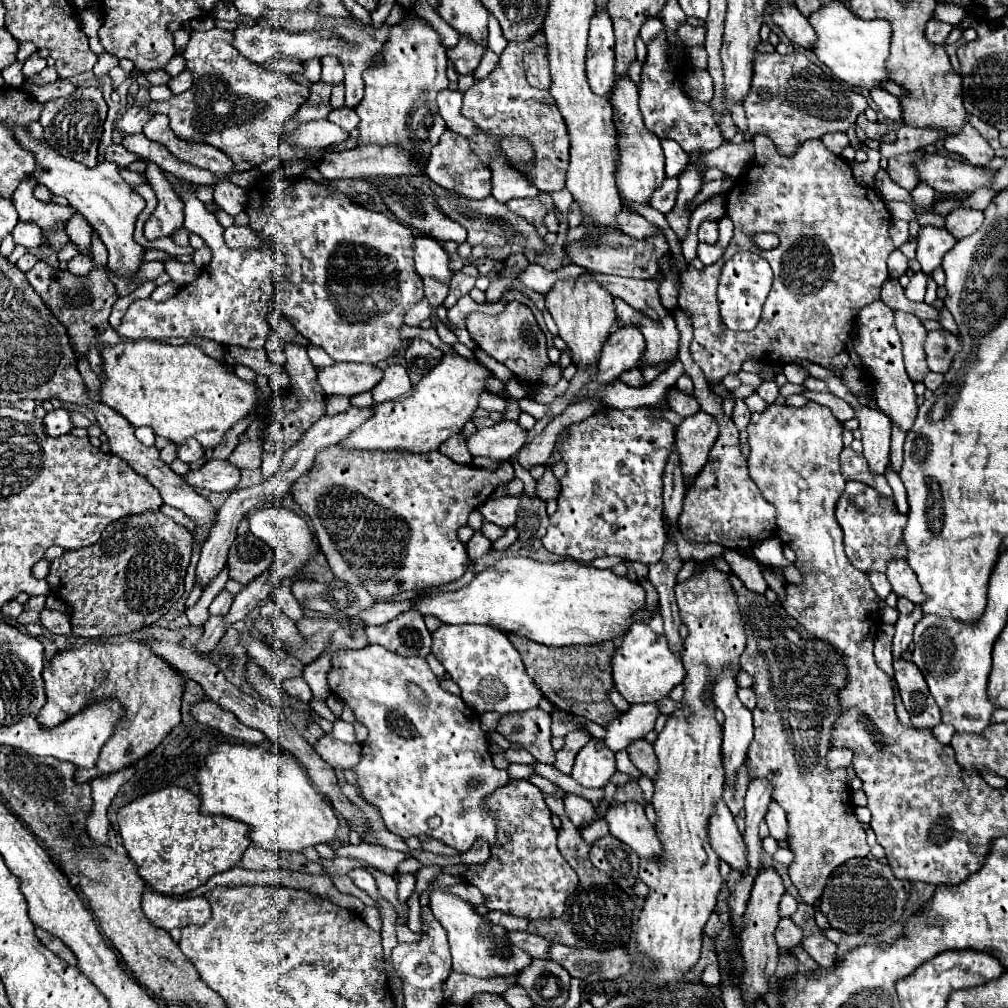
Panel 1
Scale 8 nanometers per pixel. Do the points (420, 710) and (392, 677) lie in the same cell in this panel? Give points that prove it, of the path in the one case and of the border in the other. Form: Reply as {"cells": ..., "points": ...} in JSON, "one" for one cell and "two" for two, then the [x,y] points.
{"cells":"one","points":[[415,710]]}

